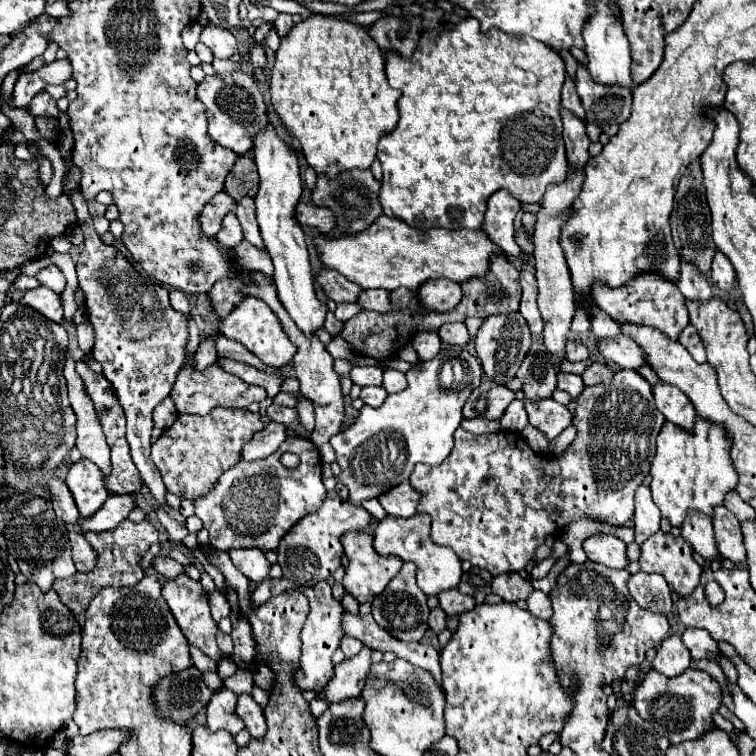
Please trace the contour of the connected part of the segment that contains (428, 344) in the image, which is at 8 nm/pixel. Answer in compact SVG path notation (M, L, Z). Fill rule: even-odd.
M421 333L421 335L413 337L411 343L413 343L415 351L419 353L419 359L421 359L421 361L433 359L433 357L439 353L439 349L441 349L439 337L437 337L437 335L429 335L429 333Z

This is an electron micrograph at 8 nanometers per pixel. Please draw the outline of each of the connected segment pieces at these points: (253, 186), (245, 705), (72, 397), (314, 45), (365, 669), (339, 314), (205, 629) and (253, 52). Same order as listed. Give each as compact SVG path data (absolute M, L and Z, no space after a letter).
M237 157L235 165L225 179L225 191L239 201L241 197L257 195L257 167L249 157Z
M239 695L237 699L237 715L245 721L247 731L257 739L267 733L263 709L253 701L251 695Z
M67 357L63 375L67 381L69 401L77 415L77 441L75 447L81 451L81 455L89 461L93 461L103 475L107 477L111 473L111 459L109 459L109 445L105 441L105 435L101 431L101 423L97 417L97 411L93 407L93 401L89 399L81 377L75 371L75 359Z
M309 17L293 25L289 37L281 39L281 47L275 53L271 67L271 103L279 115L283 127L301 145L307 165L317 175L337 179L339 173L351 169L369 169L375 161L377 143L383 135L391 133L399 121L397 89L387 83L385 59L379 45L369 37L365 27L347 23L339 17Z
M363 647L359 655L345 659L333 669L333 677L327 681L327 685L317 691L317 699L325 699L327 703L337 703L343 699L359 697L361 685L365 683L365 677L369 673L369 655L371 649Z
M339 303L335 309L335 317L339 321L347 321L347 319L355 317L359 311L361 311L361 307L357 303Z
M179 573L175 579L169 579L163 589L161 589L161 595L165 597L177 625L181 627L185 639L189 641L189 645L195 645L199 647L205 655L209 655L213 661L221 661L223 655L215 643L215 631L217 631L217 625L215 621L211 619L211 613L209 613L209 603L207 603L207 593L205 589L201 587L199 581L187 577L185 573Z
M253 45L249 49L249 61L251 61L251 69L265 69L267 67L267 59L265 59L265 51L261 45Z

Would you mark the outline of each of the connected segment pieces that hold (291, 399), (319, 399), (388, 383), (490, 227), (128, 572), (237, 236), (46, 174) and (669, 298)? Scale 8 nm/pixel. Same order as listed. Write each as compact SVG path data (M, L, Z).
M281 391L279 395L273 397L273 403L275 403L275 405L283 405L283 407L297 407L299 399L297 399L297 395L293 395L293 393Z
M253 273L251 281L241 291L249 293L253 297L263 299L269 305L269 309L279 317L283 331L297 345L297 353L293 357L293 369L295 369L295 375L297 375L299 385L301 385L301 395L305 399L309 399L313 403L313 407L315 407L315 421L317 421L317 425L315 425L315 431L311 433L311 441L317 447L321 447L323 443L329 441L329 437L333 437L335 433L341 431L343 415L345 415L345 399L343 399L343 393L341 393L339 375L333 371L333 357L327 353L325 345L315 335L313 337L305 337L305 333L301 329L297 329L297 325L293 323L293 319L289 317L285 307L277 301L277 291L275 291L273 279L269 279L265 273Z
M385 371L383 375L383 387L387 393L397 393L397 391L403 391L407 385L405 381L405 375L401 371Z
M505 189L495 191L489 201L487 201L487 211L485 211L485 219L481 225L481 231L509 257L519 257L521 249L515 243L515 229L513 229L513 221L515 215L519 213L521 203Z
M129 519L121 521L119 527L113 529L113 531L87 533L87 541L95 549L95 553L97 553L97 563L95 563L93 571L89 571L89 573L75 573L75 575L71 575L67 579L57 579L53 583L53 589L57 591L61 601L71 609L71 613L75 615L75 619L79 621L81 627L85 623L83 615L85 615L85 609L87 609L89 601L103 587L131 587L131 585L135 585L137 581L143 579L143 571L139 567L139 559L149 549L149 545L155 543L157 539L159 539L159 533L157 533L157 529L153 527L151 521L131 523Z
M233 211L225 215L223 227L221 227L221 231L217 233L217 239L219 239L221 245L225 245L225 247L237 247L237 245L241 243L243 233L241 233L241 225L239 225L239 221L237 221L237 217L235 217Z
M39 151L35 153L35 159L39 163L39 177L43 179L43 185L49 185L49 181L53 179L53 165L51 165L51 161L45 155L41 155Z
M649 271L637 273L629 283L625 283L619 289L611 289L605 283L597 281L593 283L591 295L593 295L593 301L597 301L597 305L605 309L605 313L609 313L613 321L617 321L619 325L621 321L629 321L633 325L649 325L659 329L667 337L677 339L681 329L685 329L685 325L689 323L689 315L683 305L685 297L677 293L677 285L673 281L667 281L663 275L657 275L657 273L649 273Z

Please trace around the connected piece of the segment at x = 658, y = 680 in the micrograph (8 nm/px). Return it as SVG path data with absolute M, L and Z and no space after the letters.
M651 669L635 689L633 707L649 721L657 733L667 737L671 745L693 741L715 729L713 713L717 713L723 699L723 687L705 671L687 669L677 677L665 677Z

